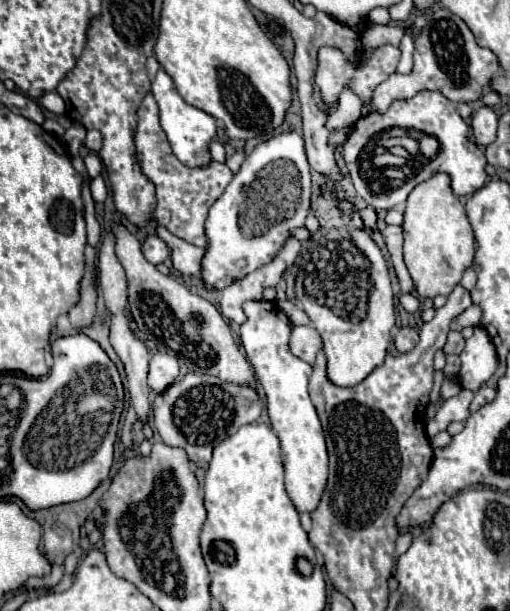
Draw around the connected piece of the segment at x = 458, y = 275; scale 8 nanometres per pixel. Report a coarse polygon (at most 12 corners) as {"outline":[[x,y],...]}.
{"outline":[[448,175],[412,189],[402,229],[418,295],[450,295],[476,247]]}

